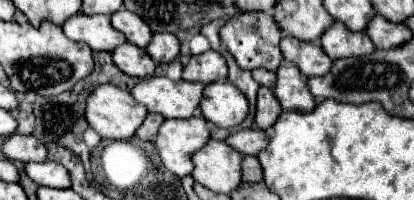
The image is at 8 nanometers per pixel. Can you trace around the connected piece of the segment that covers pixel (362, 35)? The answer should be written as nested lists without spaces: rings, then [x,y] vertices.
[[[335,22],[321,36],[321,48],[331,60],[349,58],[349,56],[367,56],[375,52],[375,44],[365,30],[353,32],[343,22]]]

